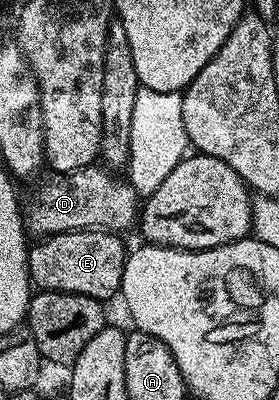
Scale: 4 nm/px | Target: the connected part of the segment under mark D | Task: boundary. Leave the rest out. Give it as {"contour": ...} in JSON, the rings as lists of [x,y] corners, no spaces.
{"contour":[[[91,166],[61,174],[50,174],[47,180],[39,179],[30,197],[25,197],[21,205],[24,227],[31,237],[45,238],[61,232],[84,232],[101,230],[115,234],[126,234],[130,227],[135,227],[140,216],[140,197],[126,178],[107,170],[102,166]]]}

